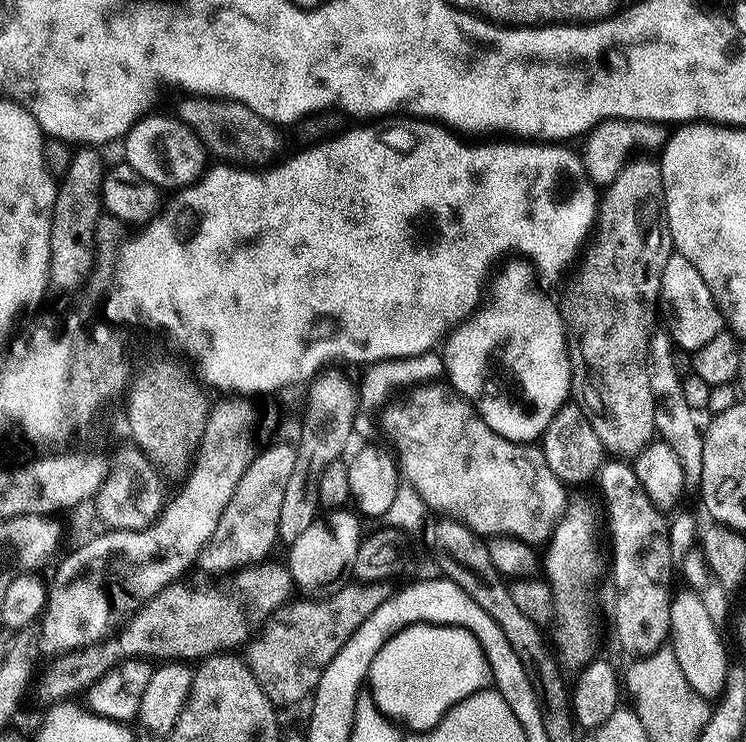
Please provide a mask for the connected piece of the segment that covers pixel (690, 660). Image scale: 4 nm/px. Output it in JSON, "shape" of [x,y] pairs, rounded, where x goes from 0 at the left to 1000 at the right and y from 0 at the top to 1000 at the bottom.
{"shape":[[[924,795],[908,796],[902,802],[895,850],[901,880],[909,887],[909,898],[914,898],[914,908],[920,908],[920,919],[925,919],[933,934],[950,946],[958,945],[977,920],[976,879],[965,853],[966,848],[950,832],[936,802]]]}

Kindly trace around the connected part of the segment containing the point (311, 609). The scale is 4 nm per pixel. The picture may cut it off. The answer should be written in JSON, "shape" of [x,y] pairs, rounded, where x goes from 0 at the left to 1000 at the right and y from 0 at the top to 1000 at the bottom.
{"shape":[[[468,784],[437,809],[402,806],[398,814],[382,811],[332,863],[330,894],[351,925],[357,941],[371,951],[412,945],[420,937],[442,892],[464,865],[517,811],[528,796],[520,784],[487,787]]]}

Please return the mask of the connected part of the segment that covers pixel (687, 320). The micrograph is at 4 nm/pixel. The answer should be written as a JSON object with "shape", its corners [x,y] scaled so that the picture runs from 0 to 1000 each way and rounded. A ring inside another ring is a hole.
{"shape":[[[905,338],[898,348],[893,348],[893,358],[885,365],[882,415],[887,431],[895,435],[890,437],[902,465],[922,477],[933,474],[952,456],[957,456],[957,450],[972,446],[973,442],[971,425],[960,416],[960,408],[952,396],[952,385],[941,380],[941,369],[936,369],[936,363]]]}

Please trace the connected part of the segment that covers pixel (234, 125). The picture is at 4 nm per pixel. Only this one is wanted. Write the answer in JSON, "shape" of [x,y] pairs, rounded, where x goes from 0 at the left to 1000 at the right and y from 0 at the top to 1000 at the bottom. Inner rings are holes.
{"shape":[[[253,128],[241,140],[239,160],[261,178],[275,201],[291,210],[291,217],[315,218],[322,224],[359,224],[377,209],[377,174],[316,135]]]}

